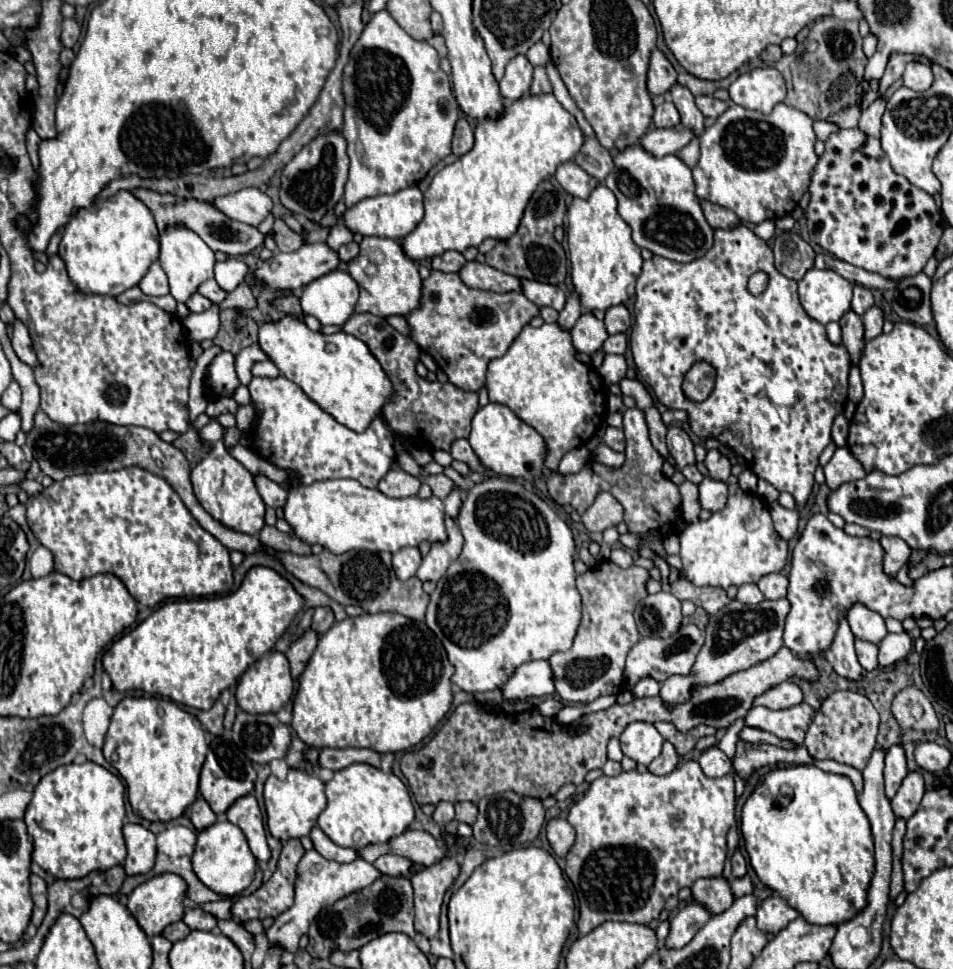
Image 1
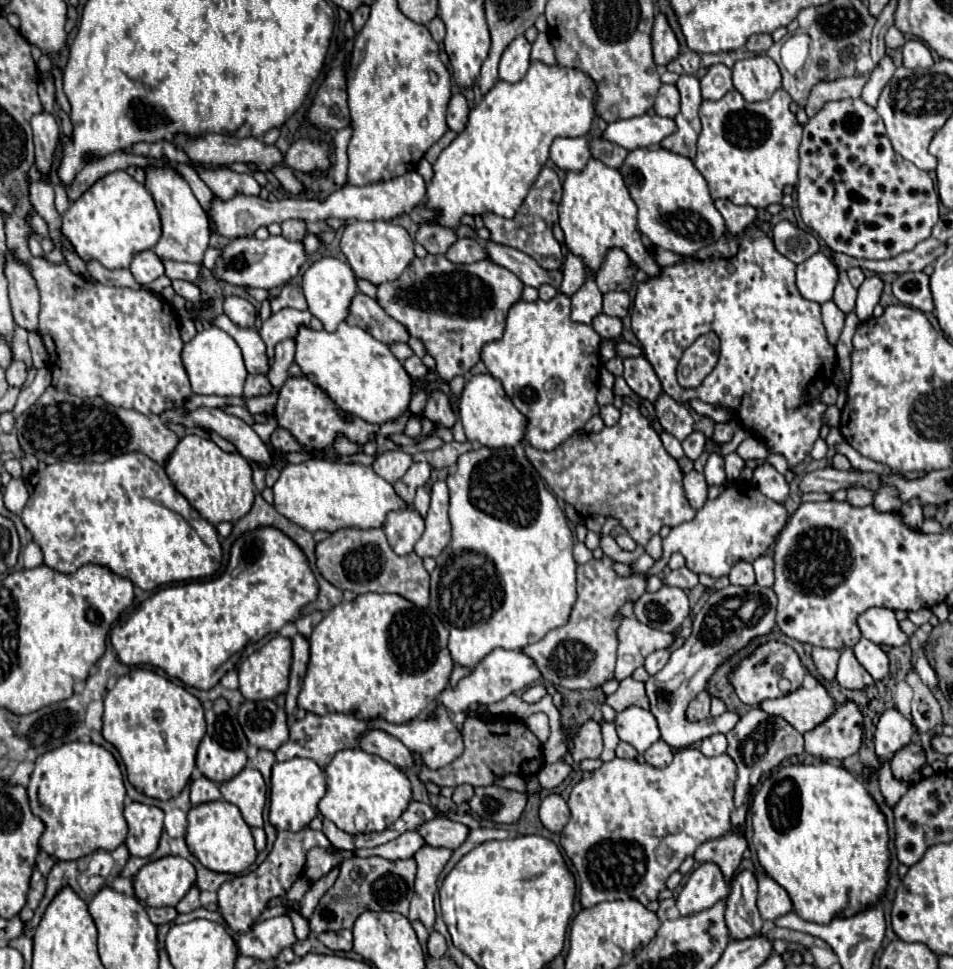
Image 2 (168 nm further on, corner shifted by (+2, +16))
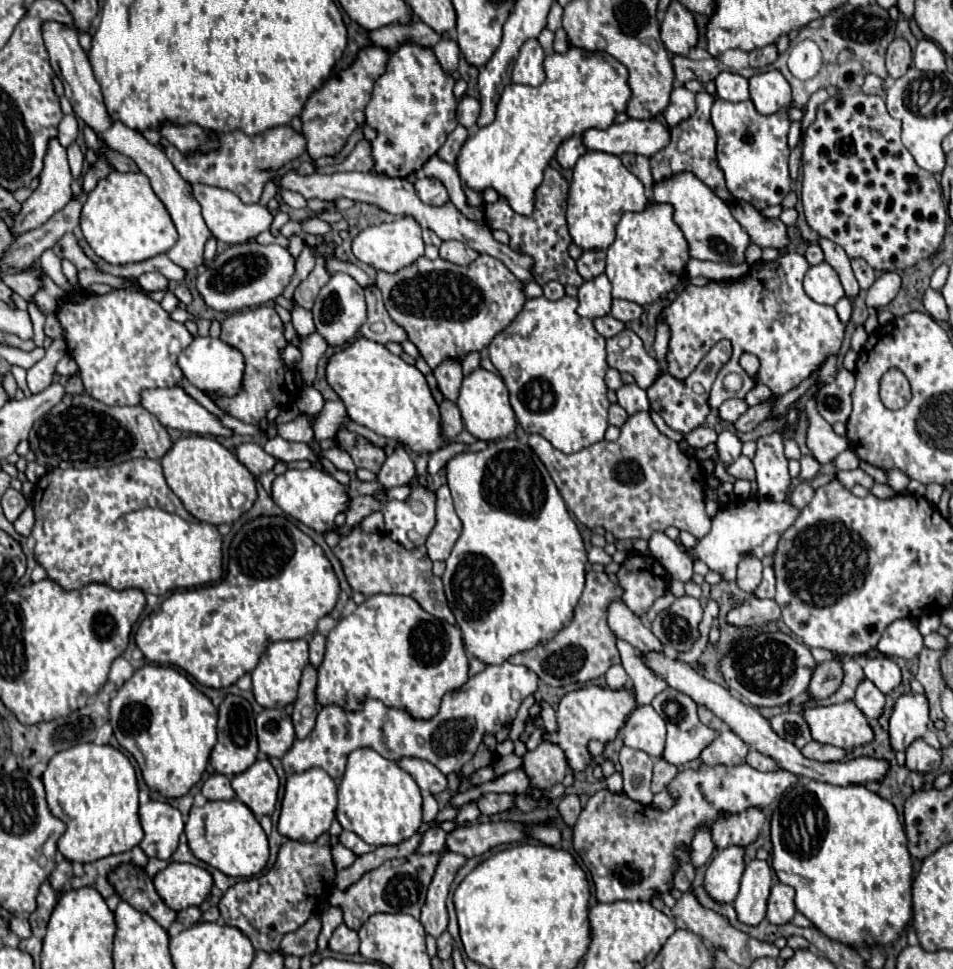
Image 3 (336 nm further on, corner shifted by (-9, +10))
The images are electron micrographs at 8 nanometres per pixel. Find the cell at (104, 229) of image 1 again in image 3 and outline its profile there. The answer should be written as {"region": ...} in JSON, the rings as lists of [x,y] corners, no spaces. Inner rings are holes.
{"region":[[[112,170],[104,180],[100,180],[98,186],[88,194],[82,208],[80,228],[94,254],[114,266],[134,264],[156,254],[164,254],[178,240],[168,210],[154,194],[148,178],[142,172],[122,174]]]}

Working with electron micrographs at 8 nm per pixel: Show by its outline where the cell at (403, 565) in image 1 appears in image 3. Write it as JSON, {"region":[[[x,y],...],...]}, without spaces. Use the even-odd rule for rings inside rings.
{"region":[[[414,486],[412,496],[406,502],[390,500],[384,506],[386,534],[406,546],[406,550],[422,546],[436,524],[434,504],[434,494],[422,486]]]}

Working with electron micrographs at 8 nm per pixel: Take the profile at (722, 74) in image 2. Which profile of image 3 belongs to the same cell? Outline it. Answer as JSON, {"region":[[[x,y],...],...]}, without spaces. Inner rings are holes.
{"region":[[[722,72],[716,78],[716,96],[728,102],[748,100],[748,80],[734,72]]]}

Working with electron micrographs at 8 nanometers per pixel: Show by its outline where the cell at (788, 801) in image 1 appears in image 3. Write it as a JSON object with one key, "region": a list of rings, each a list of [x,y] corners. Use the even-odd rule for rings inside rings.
{"region":[[[804,782],[790,786],[770,822],[772,868],[782,884],[796,890],[796,908],[828,938],[854,946],[886,946],[894,942],[912,918],[912,858],[896,808],[866,786],[832,786]]]}

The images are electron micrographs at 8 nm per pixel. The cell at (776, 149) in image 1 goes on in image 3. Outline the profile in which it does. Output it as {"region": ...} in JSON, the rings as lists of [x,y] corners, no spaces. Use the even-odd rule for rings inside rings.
{"region":[[[716,100],[712,106],[712,124],[718,134],[718,168],[724,172],[726,188],[736,200],[750,202],[756,210],[766,206],[782,204],[784,196],[792,188],[792,178],[788,170],[788,108],[778,110],[778,114],[758,114],[752,100],[746,102],[726,102]]]}

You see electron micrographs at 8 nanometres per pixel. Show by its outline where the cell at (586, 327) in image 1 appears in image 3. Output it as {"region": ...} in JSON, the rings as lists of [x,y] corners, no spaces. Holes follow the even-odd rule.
{"region":[[[602,274],[590,282],[584,282],[578,288],[578,300],[580,300],[578,314],[584,318],[590,318],[590,320],[610,314],[610,306],[612,306],[610,290],[612,290],[612,286],[610,286],[606,274]]]}

